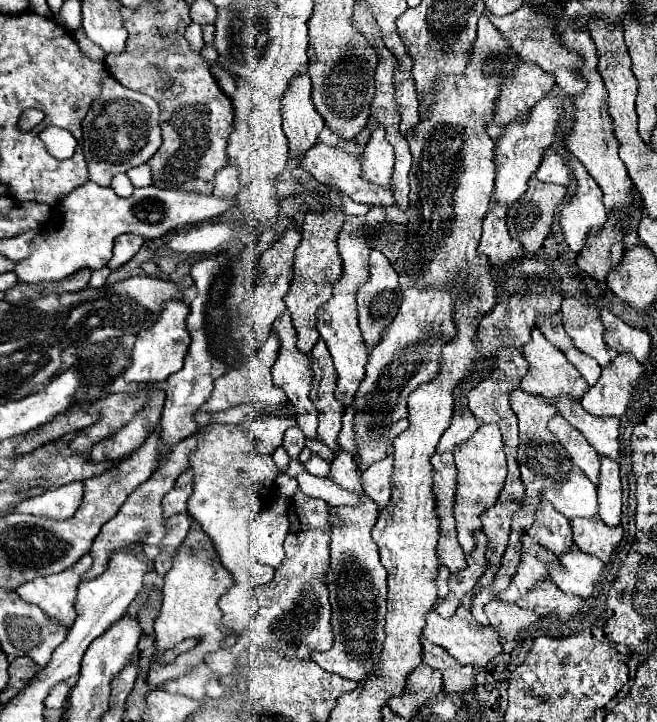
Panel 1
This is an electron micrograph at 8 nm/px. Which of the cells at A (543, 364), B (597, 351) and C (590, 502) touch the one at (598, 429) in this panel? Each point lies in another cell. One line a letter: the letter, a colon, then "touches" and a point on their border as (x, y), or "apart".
A: touches (566, 396)
B: apart
C: apart

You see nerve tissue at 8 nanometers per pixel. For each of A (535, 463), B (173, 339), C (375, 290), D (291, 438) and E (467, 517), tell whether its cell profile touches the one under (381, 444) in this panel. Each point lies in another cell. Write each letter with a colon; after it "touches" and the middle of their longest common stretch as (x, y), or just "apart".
A: apart
B: apart
C: touches (389, 323)
D: apart
E: apart

